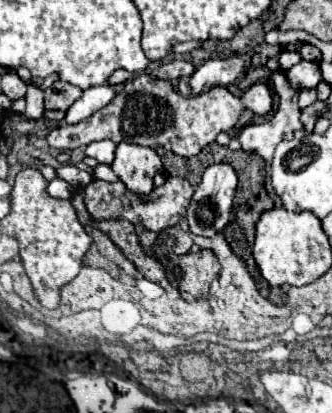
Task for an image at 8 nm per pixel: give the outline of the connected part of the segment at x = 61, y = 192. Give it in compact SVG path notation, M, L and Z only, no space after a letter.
M53 178L53 180L47 184L45 190L47 190L49 196L53 196L53 198L63 198L63 200L69 200L71 194L73 194L73 188L71 188L65 180L61 180L61 178Z

